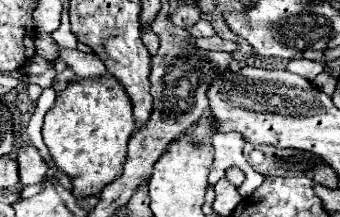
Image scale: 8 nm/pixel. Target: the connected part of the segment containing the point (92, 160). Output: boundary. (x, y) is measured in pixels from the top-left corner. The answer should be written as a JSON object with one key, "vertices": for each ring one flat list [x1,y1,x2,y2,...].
{"vertices":[[112,74,72,80,58,92,56,104,46,112,42,136,58,168,72,178,74,196,98,194,104,184,120,176,134,124,132,102]]}

